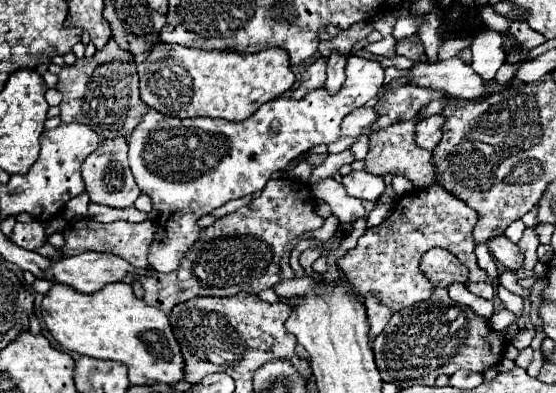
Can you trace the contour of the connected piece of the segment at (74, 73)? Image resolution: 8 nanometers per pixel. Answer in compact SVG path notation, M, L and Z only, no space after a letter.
M113 39L93 57L77 59L73 65L63 65L55 87L63 95L59 105L61 121L89 125L101 139L129 137L129 133L139 125L141 117L149 111L139 97L139 77L133 55L117 49Z

